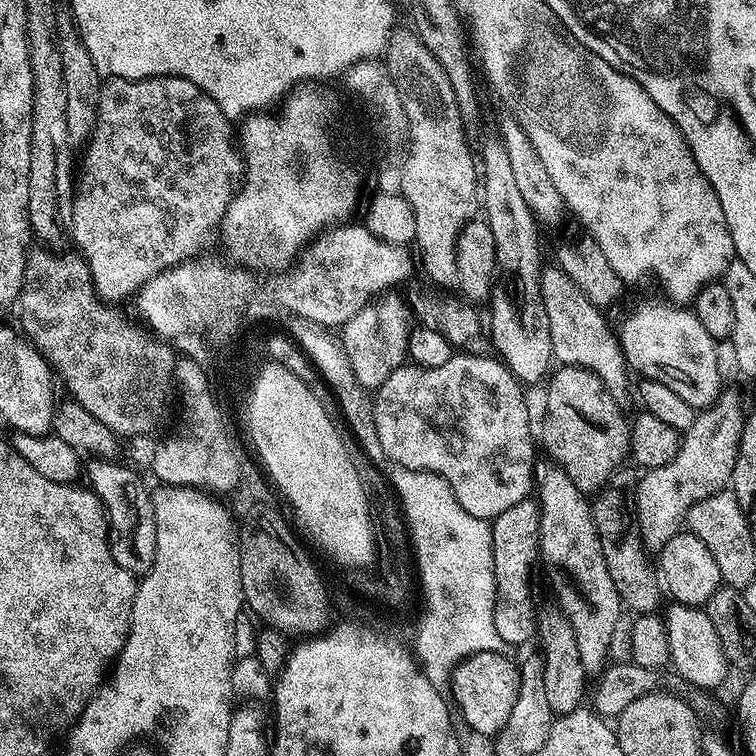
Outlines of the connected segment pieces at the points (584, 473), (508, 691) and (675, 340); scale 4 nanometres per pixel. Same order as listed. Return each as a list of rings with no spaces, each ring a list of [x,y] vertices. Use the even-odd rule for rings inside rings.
[[[557,367],[551,373],[546,389],[549,396],[549,408],[547,432],[542,439],[543,447],[545,444],[549,454],[552,455],[549,457],[564,468],[566,474],[570,474],[574,486],[578,486],[580,491],[585,494],[595,493],[608,483],[611,476],[625,463],[626,457],[629,455],[629,417],[626,415],[625,409],[620,408],[618,402],[614,402],[610,390],[606,390],[604,383],[585,368]]]
[[[503,651],[479,652],[467,656],[452,672],[450,681],[450,700],[455,710],[462,712],[462,718],[478,734],[486,738],[495,737],[506,726],[510,718],[510,710],[514,710],[514,701],[518,699],[518,686],[520,685],[520,670],[517,661],[507,660]]]
[[[648,300],[645,304],[638,305],[621,322],[620,330],[618,326],[624,361],[635,375],[637,372],[637,377],[670,386],[670,390],[674,390],[674,394],[679,394],[685,402],[690,402],[692,408],[711,409],[719,401],[716,399],[722,388],[715,353],[717,341],[706,334],[695,311],[675,302],[661,300]]]

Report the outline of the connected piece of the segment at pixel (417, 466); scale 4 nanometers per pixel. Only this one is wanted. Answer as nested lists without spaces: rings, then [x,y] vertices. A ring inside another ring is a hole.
[[[453,354],[447,362],[437,368],[423,368],[412,362],[405,362],[398,370],[394,370],[394,374],[390,374],[390,378],[386,378],[382,387],[375,389],[374,401],[378,436],[382,440],[382,447],[389,461],[402,468],[438,474],[447,482],[450,490],[454,490],[454,498],[458,498],[458,502],[462,506],[462,510],[466,510],[466,514],[474,514],[474,518],[482,518],[491,522],[496,519],[498,514],[502,514],[502,510],[510,510],[510,506],[514,506],[514,502],[529,499],[531,492],[528,491],[533,491],[534,488],[534,469],[538,463],[536,446],[538,448],[538,444],[530,432],[530,419],[527,418],[526,402],[524,401],[525,389],[516,379],[516,375],[503,362],[491,355],[489,355],[490,357],[486,355]]]

